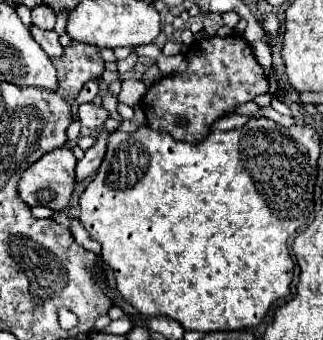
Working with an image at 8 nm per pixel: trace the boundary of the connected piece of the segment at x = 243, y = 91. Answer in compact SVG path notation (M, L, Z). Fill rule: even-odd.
M238 34L224 38L202 38L192 44L186 58L186 72L164 76L162 80L154 82L140 104L148 126L156 132L170 134L178 142L204 140L216 120L232 114L238 104L250 102L256 96L268 92L268 80L262 66L254 58L248 42ZM178 118L184 118L186 124L178 124Z

